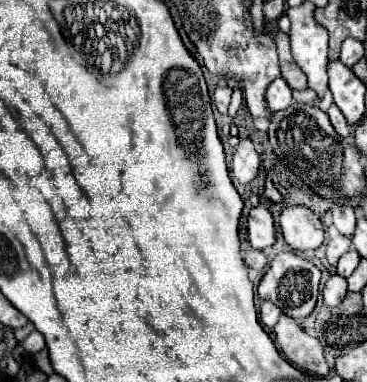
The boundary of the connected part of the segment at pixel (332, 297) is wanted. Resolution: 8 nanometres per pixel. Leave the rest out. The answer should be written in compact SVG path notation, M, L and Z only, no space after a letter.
M331 273L323 287L323 301L327 305L339 305L347 295L347 279L339 273Z

